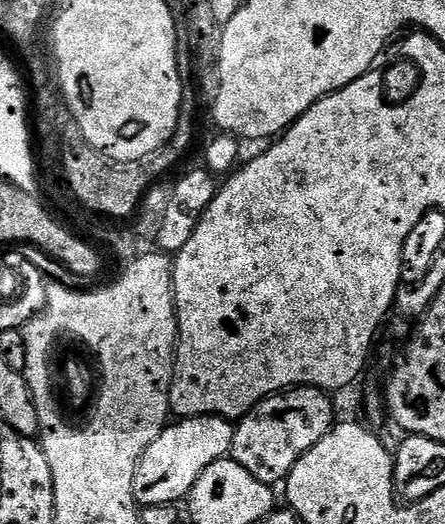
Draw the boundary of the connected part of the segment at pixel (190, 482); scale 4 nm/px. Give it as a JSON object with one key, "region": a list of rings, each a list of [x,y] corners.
{"region":[[[192,415],[174,422],[162,430],[152,445],[148,445],[144,457],[138,463],[134,499],[142,507],[177,504],[178,499],[185,500],[196,485],[200,473],[204,473],[208,465],[230,455],[235,424],[229,418],[221,415]]]}

